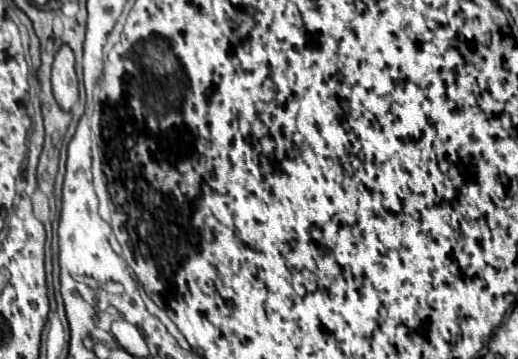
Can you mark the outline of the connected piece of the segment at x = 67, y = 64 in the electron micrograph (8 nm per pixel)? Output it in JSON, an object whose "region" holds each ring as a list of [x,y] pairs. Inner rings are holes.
{"region":[[[61,45],[61,49],[55,53],[53,61],[53,95],[57,97],[57,103],[69,111],[73,103],[79,99],[77,93],[77,75],[75,75],[75,57],[69,45]]]}

